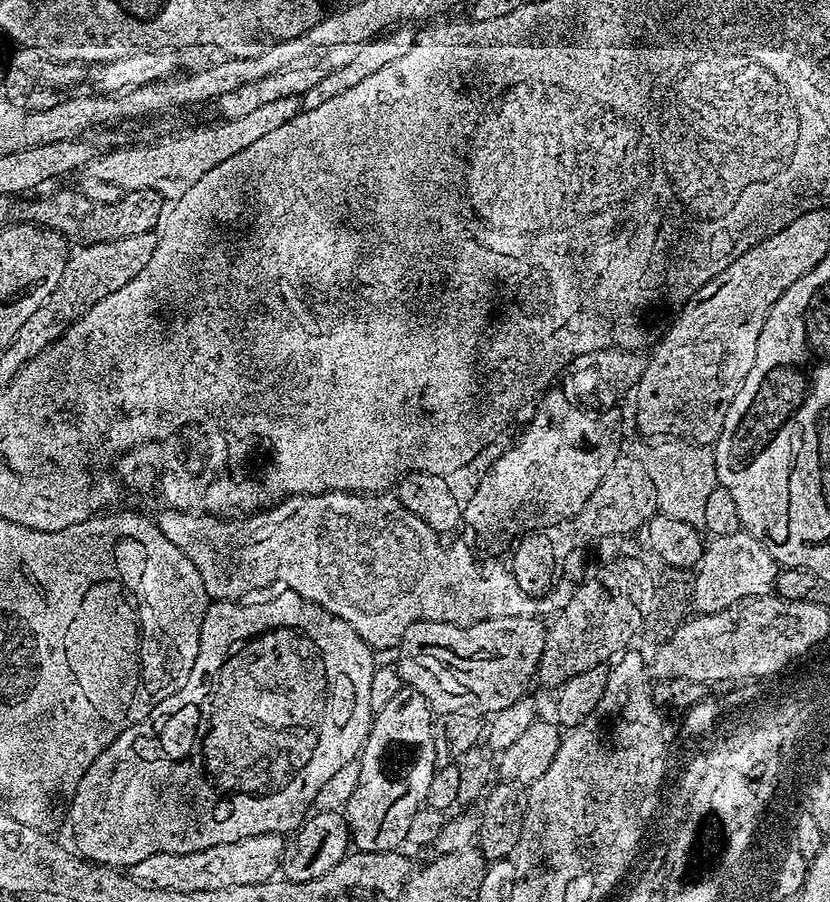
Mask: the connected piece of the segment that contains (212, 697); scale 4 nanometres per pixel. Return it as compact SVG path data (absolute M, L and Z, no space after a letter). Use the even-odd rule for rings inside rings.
M280 590L273 600L264 600L261 604L244 603L248 602L218 600L203 609L199 617L200 629L192 666L175 694L153 706L146 718L119 732L108 743L106 750L94 758L83 776L75 781L76 793L68 804L62 840L77 856L124 870L134 862L142 862L142 858L150 858L150 854L186 854L194 850L206 850L206 846L238 842L242 838L267 832L291 834L304 823L323 783L336 771L342 770L342 766L353 763L359 757L374 715L374 709L369 704L373 649L349 624L342 622L342 618L331 616L327 610L303 600L296 592Z

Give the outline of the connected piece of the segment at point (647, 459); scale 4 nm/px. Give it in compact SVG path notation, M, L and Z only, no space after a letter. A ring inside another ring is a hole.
M664 438L653 444L656 445L642 453L642 459L646 474L650 474L650 482L654 482L658 494L659 511L678 522L703 525L708 495L718 486L713 449L679 438Z

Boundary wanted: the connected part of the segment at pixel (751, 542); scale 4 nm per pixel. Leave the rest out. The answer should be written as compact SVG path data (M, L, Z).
M743 530L711 537L692 578L690 598L697 613L712 614L748 597L769 595L776 585L780 566L760 540Z

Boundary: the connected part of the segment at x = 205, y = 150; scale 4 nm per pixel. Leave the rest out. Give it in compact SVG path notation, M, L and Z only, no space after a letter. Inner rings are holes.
M290 96L277 98L258 106L250 114L233 120L220 120L213 128L194 128L190 132L184 132L181 136L168 136L165 140L156 140L153 144L144 144L139 148L132 144L129 148L116 148L113 152L104 152L97 155L89 162L86 175L92 180L97 180L97 185L107 186L112 190L125 192L151 192L157 198L165 201L176 200L202 174L214 170L218 162L226 162L226 158L234 158L238 150L246 150L246 146L254 146L258 138L270 134L270 130L278 130L282 122L290 122L300 111L301 97Z

